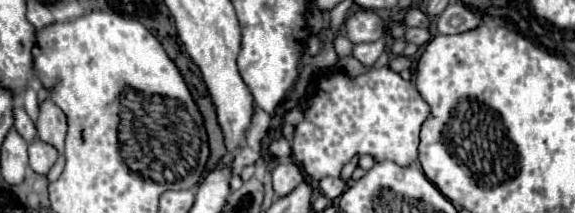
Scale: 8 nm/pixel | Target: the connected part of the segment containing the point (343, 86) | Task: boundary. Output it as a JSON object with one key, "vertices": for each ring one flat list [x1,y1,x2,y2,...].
{"vertices":[[389,67,371,69,357,79,331,71,315,79,315,95,291,141,293,159,315,181,327,175,339,177,341,167,355,153,375,155,377,161,413,165,417,163,419,127,427,115,429,105,419,97,415,83,403,81]]}

